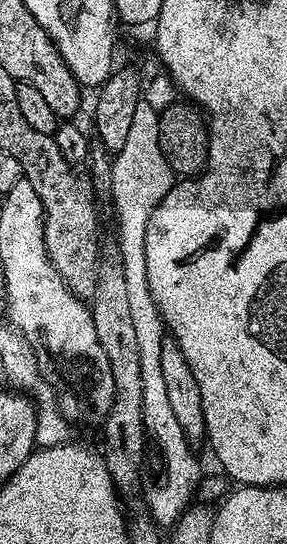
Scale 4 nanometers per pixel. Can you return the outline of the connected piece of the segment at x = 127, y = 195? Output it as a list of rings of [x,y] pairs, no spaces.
[[[144,100],[136,104],[136,112],[132,116],[132,125],[124,148],[113,155],[110,171],[112,172],[112,188],[109,197],[114,198],[114,214],[118,217],[119,232],[116,241],[120,248],[120,260],[124,260],[124,280],[128,295],[128,305],[132,324],[136,328],[136,344],[140,344],[140,360],[142,361],[142,421],[151,439],[158,441],[162,449],[162,458],[166,461],[166,487],[148,498],[148,509],[154,515],[159,527],[173,527],[176,519],[194,497],[194,489],[202,478],[202,466],[193,454],[192,444],[184,436],[184,428],[180,428],[180,420],[172,413],[168,400],[168,384],[164,384],[164,375],[160,373],[160,352],[164,337],[163,320],[156,308],[156,300],[152,300],[152,292],[148,288],[148,263],[144,260],[144,236],[148,232],[148,220],[154,209],[168,196],[174,187],[176,175],[173,168],[164,160],[164,152],[160,148],[159,111],[152,108]]]

